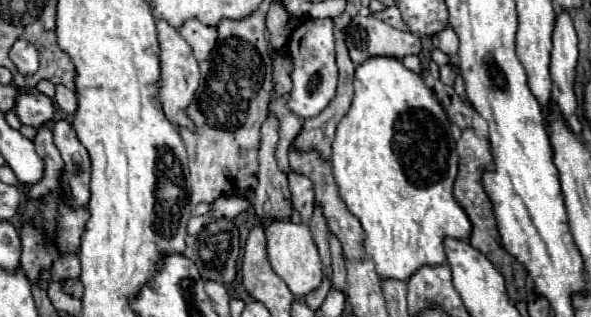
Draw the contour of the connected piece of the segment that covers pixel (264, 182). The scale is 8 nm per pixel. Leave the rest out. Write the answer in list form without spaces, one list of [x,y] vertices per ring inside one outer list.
[[[268,113],[266,121],[262,123],[262,139],[260,139],[260,173],[258,173],[258,187],[254,207],[262,221],[270,219],[288,219],[290,205],[288,205],[288,179],[278,169],[274,151],[278,145],[278,129],[280,121],[274,113]]]

